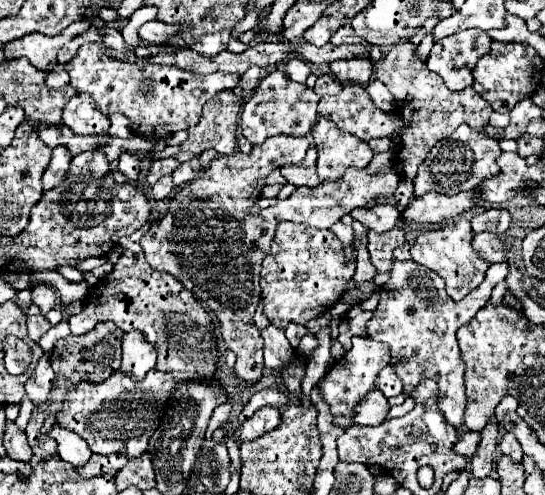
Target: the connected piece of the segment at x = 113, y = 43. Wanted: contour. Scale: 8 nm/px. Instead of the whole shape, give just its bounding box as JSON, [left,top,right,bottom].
[104,29,130,51]

